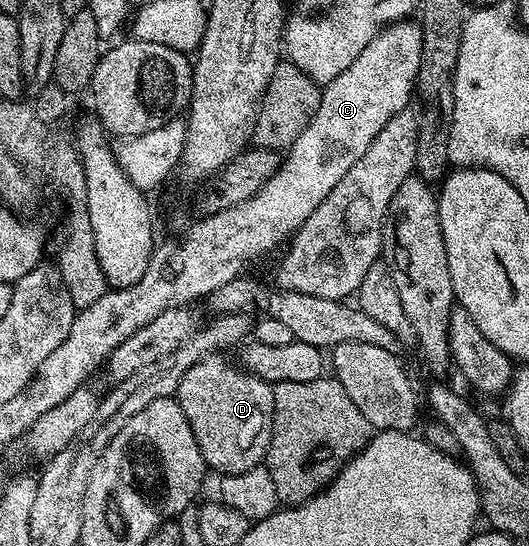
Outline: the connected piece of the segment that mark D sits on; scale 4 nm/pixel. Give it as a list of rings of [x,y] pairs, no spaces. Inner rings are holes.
[[[214,353],[203,356],[197,364],[191,365],[183,373],[175,394],[178,405],[183,409],[183,417],[187,417],[191,425],[191,433],[199,445],[206,468],[210,472],[218,471],[218,476],[221,477],[238,475],[247,469],[264,464],[265,454],[271,445],[273,410],[275,409],[274,384],[242,369],[236,362],[228,363],[224,357],[224,354]]]

